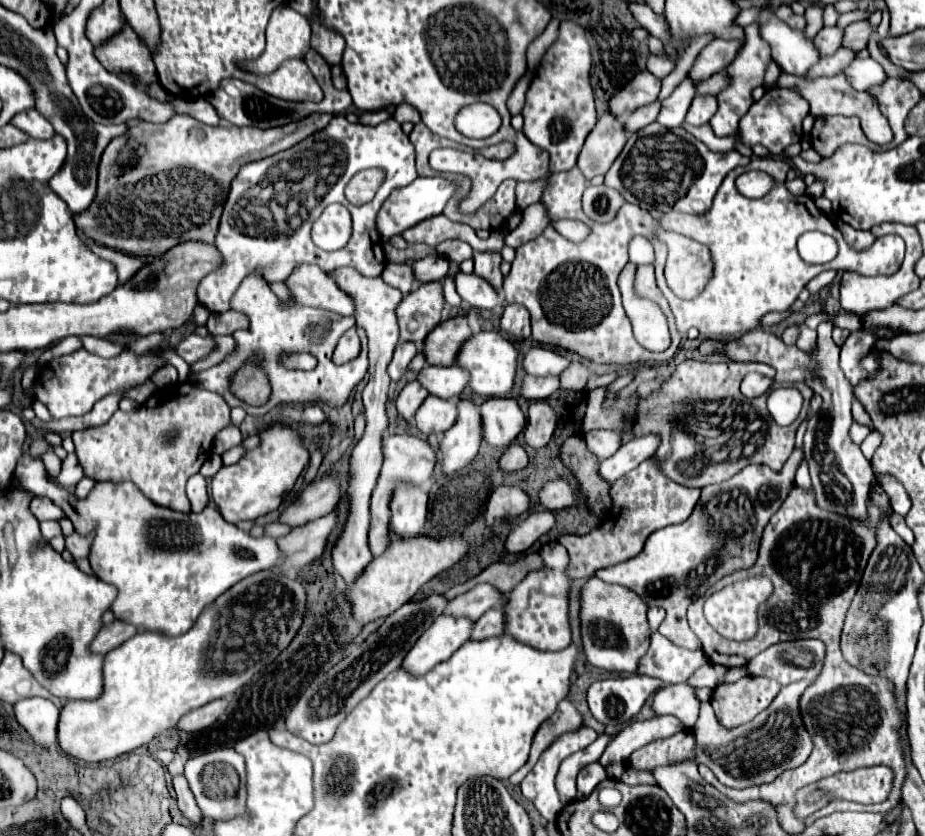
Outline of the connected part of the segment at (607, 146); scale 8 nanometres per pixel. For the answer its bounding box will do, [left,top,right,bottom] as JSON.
[577,114,627,180]

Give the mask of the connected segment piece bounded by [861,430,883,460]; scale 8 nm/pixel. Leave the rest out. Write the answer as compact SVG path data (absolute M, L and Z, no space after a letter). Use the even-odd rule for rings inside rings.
M873 430L873 432L865 438L865 442L861 444L861 452L865 454L865 458L867 458L867 460L871 460L873 452L881 446L881 440L883 440L883 438L881 438L881 434L879 434L877 430Z

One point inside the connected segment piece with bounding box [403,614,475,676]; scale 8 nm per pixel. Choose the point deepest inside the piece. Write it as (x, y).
(448, 633)

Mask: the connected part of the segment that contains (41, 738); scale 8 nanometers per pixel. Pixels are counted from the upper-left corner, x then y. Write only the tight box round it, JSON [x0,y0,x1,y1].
[15,698,59,748]

